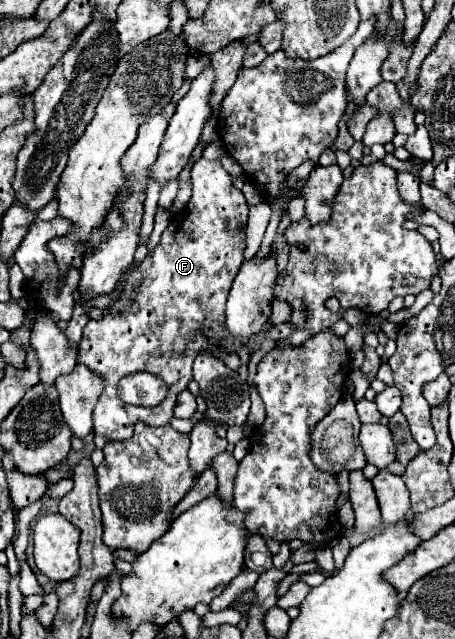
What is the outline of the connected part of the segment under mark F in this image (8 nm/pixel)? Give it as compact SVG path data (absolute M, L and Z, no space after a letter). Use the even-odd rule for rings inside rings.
M199 158L191 168L191 180L193 180L193 196L189 204L177 214L177 222L173 216L157 248L151 250L141 264L137 266L131 264L121 274L121 278L117 280L117 288L121 290L121 294L113 300L113 304L103 308L103 318L89 320L89 324L83 328L83 338L79 342L79 364L85 364L93 372L101 372L105 378L105 390L93 410L93 422L95 434L105 436L107 440L125 440L129 434L133 434L133 426L137 420L149 426L169 424L169 420L173 418L177 394L183 392L187 384L193 380L191 372L193 360L201 352L213 352L215 358L225 360L229 350L221 342L235 340L225 328L225 300L233 284L233 278L237 276L239 266L243 262L249 206L245 202L243 192L231 186L229 174L219 160ZM133 372L153 372L161 376L169 386L169 396L155 408L129 406L123 400L119 400L117 384L123 376Z

